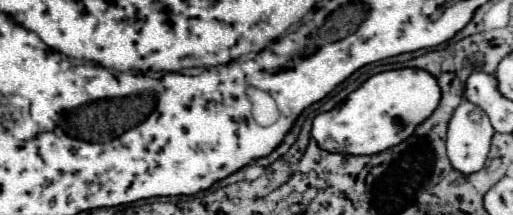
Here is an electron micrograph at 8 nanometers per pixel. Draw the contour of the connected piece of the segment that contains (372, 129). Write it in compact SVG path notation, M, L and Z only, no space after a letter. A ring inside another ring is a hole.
M402 68L374 74L348 100L324 114L318 114L312 122L310 136L318 148L338 154L378 154L400 142L404 142L418 124L422 124L440 102L440 86L436 78L424 70Z

